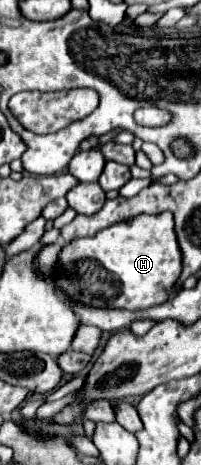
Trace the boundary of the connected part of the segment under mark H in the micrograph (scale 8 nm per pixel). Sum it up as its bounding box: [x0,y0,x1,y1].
[58,212,182,310]

